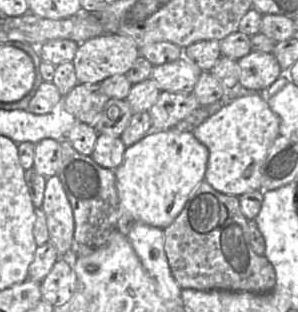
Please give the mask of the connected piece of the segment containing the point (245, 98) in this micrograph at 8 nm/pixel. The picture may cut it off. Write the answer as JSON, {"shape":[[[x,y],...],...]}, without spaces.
{"shape":[[[234,92],[228,93],[230,94],[228,102],[211,114],[192,133],[209,150],[204,180],[218,192],[239,197],[261,189],[261,167],[273,141],[280,135],[279,117],[270,109],[264,93],[244,92],[239,95],[234,95]]]}

